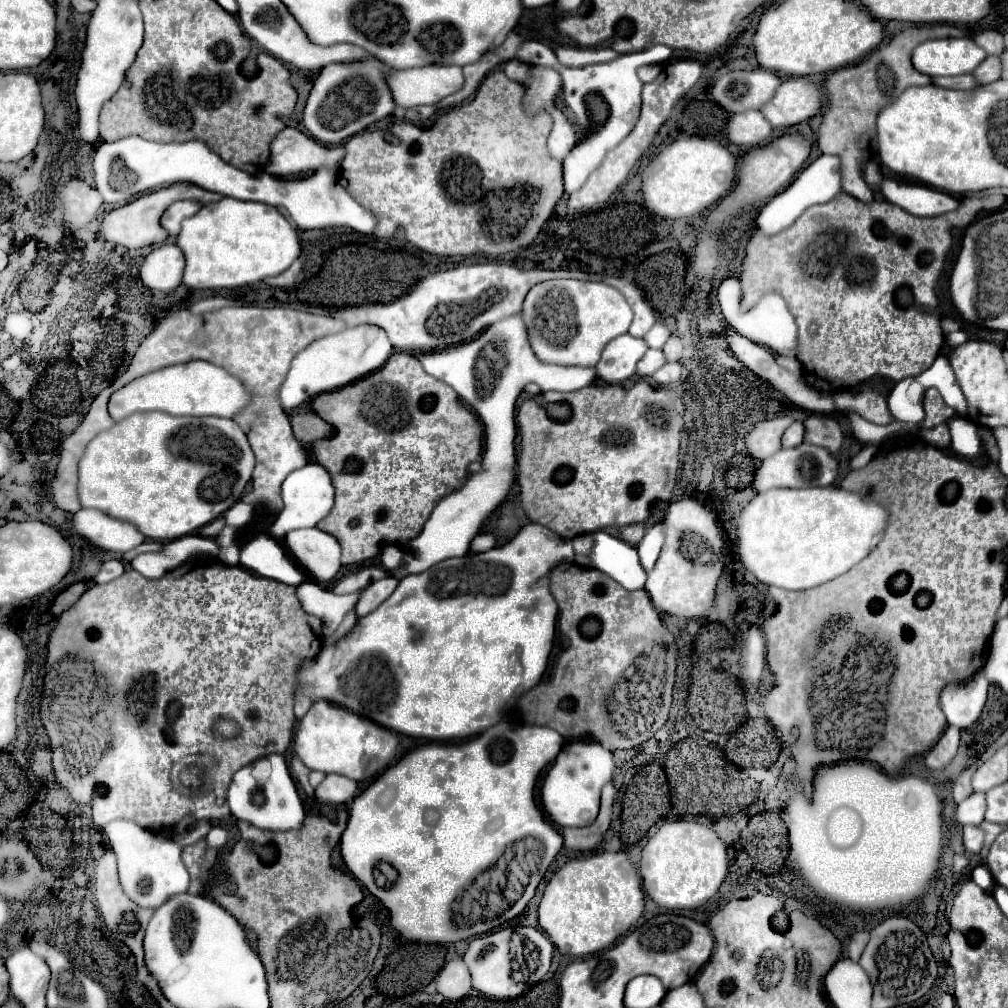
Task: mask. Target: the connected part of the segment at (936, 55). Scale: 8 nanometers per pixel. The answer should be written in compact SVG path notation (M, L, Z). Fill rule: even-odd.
M970 37L934 39L918 45L912 55L914 67L930 77L972 73L986 59L986 51Z

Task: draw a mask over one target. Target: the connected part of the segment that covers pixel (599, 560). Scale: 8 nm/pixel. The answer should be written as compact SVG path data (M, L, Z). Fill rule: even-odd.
M598 531L594 533L594 547L590 559L598 571L618 581L624 589L634 591L644 587L646 573L642 569L638 549L632 547L630 543L610 533Z

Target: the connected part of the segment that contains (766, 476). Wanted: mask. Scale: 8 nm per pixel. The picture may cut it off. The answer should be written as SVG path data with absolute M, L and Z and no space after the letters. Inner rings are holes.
M802 443L794 449L780 449L776 455L760 463L754 479L756 491L768 491L772 487L812 487L812 485L832 485L838 475L836 457L818 445Z

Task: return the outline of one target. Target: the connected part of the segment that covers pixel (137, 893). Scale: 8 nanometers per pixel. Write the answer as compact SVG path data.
M118 819L118 821L104 825L104 833L108 835L110 845L118 857L118 875L120 875L122 889L140 907L156 909L168 897L188 891L190 877L182 863L182 845L180 843L172 841L170 837L156 835L128 819Z

